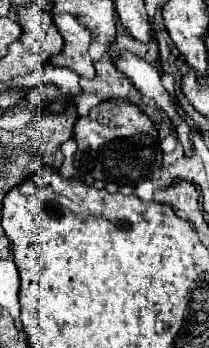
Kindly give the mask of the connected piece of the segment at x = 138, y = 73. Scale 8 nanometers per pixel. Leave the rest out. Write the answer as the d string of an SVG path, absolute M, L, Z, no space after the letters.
M121 54L117 60L119 70L123 70L135 84L135 88L143 94L155 100L155 104L169 114L169 120L173 122L179 142L183 144L185 150L191 150L191 128L185 124L185 120L177 114L177 106L173 96L169 96L169 92L161 86L161 72L155 70L155 66L151 66L149 62L143 62L141 58L135 58L133 54Z

